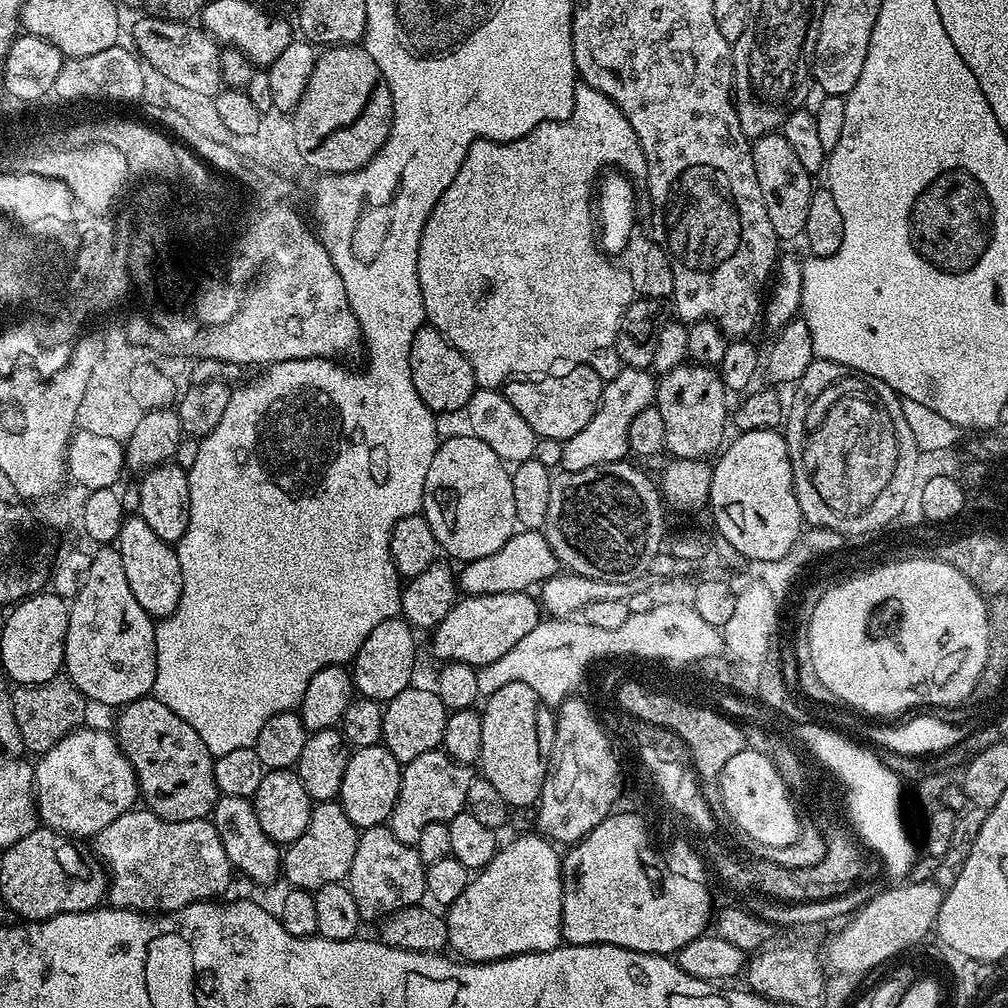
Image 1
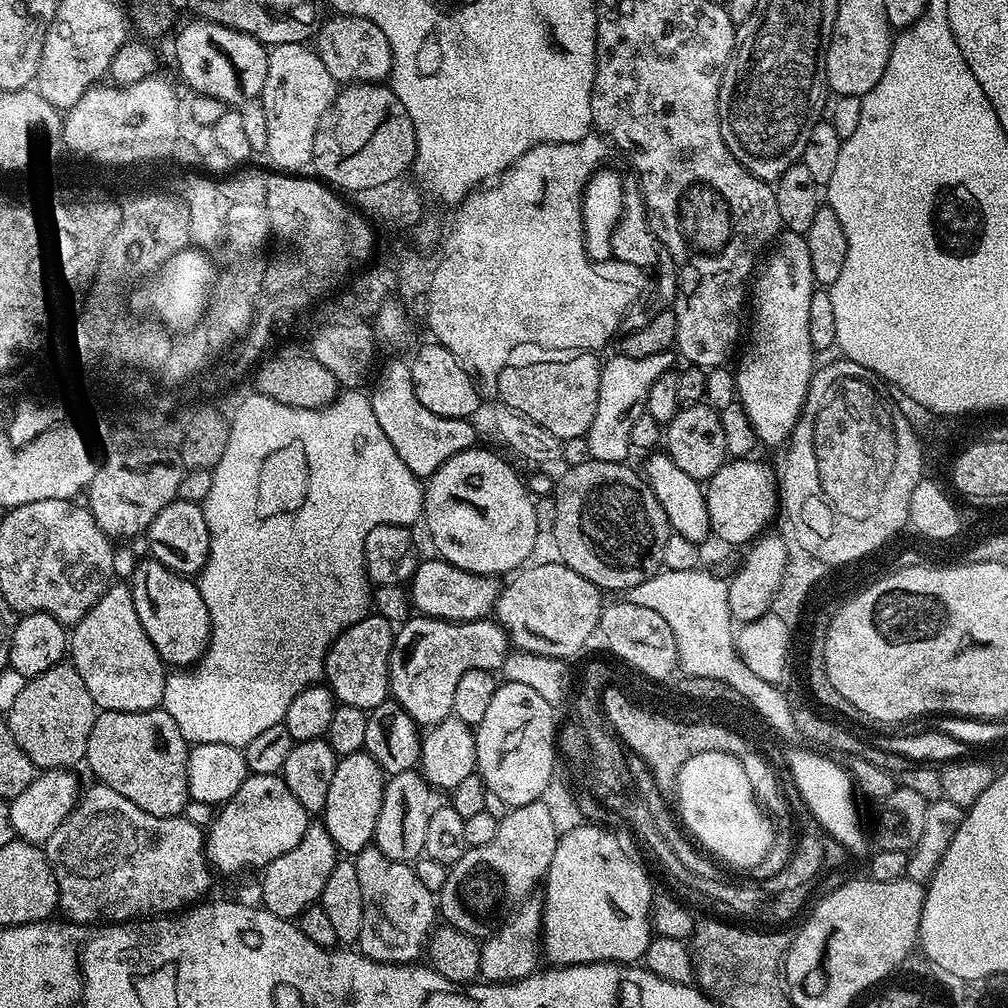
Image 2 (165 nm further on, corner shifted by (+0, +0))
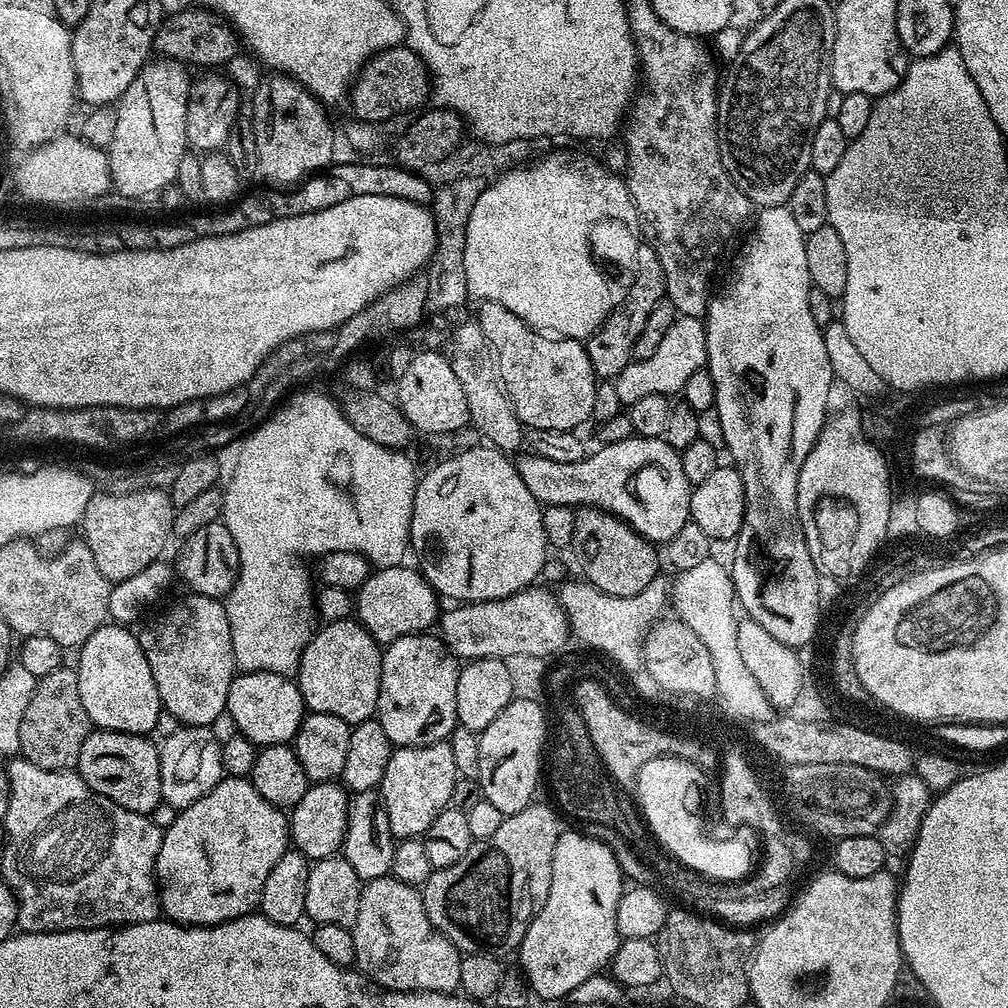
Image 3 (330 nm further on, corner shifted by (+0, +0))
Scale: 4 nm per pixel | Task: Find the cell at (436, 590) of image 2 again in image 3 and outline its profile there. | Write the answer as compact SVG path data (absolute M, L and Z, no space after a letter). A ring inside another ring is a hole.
M415 567L380 568L369 575L366 583L355 593L355 615L364 629L376 640L377 644L393 644L400 636L423 633L437 623L436 600L438 593L429 584L424 573Z

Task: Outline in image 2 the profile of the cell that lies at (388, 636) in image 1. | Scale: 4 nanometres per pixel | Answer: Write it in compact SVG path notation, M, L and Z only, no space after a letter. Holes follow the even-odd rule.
M377 614L363 616L342 634L338 634L324 659L323 679L339 703L371 710L389 699L388 667L392 657L393 639L394 624Z

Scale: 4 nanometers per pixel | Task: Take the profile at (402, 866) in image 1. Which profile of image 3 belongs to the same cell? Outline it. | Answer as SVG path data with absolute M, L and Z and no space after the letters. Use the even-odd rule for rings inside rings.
M389 874L367 881L360 889L358 918L351 926L356 951L355 967L373 984L389 992L455 993L462 978L462 953L441 934L426 914L419 887L407 884Z

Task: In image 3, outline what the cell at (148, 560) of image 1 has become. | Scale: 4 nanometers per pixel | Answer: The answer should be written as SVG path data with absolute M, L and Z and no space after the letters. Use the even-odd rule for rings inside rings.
M187 595L174 601L161 616L154 617L145 626L144 633L139 633L138 639L146 654L146 662L150 662L150 674L154 674L163 711L184 726L210 726L219 716L225 715L232 677L238 672L230 618L227 607L217 597Z

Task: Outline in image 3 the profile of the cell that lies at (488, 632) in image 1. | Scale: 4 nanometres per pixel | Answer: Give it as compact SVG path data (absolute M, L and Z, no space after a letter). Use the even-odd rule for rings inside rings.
M432 634L400 636L383 649L380 658L380 693L376 710L382 730L386 730L386 738L390 738L394 746L421 748L424 744L438 744L447 741L458 727L456 683L460 677L461 665L439 635L428 635Z

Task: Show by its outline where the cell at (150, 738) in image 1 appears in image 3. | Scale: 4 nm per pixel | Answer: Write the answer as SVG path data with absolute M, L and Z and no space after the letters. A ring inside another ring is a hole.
M89 732L78 754L75 771L98 794L110 798L126 810L151 814L162 801L162 778L160 777L160 750L157 741L147 735L134 732Z

